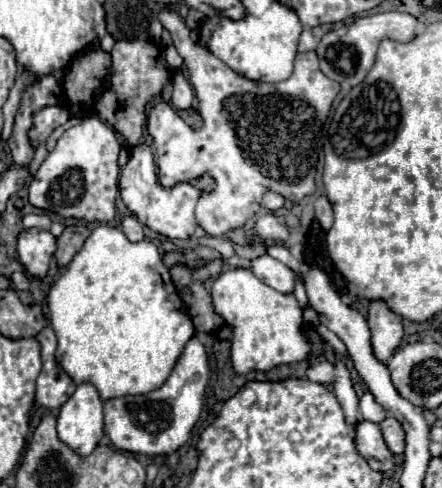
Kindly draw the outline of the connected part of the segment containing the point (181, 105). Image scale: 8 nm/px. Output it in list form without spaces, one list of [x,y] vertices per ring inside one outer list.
[[[181,72],[175,74],[173,86],[175,86],[175,90],[173,90],[173,106],[175,106],[177,110],[189,110],[189,108],[193,106],[193,98],[195,98],[195,96],[193,96],[191,84],[183,78]]]

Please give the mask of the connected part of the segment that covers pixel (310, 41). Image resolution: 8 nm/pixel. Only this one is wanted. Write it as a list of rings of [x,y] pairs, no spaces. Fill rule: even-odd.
[[[305,28],[303,30],[303,34],[301,34],[301,38],[299,38],[299,52],[309,52],[309,50],[315,50],[315,38],[313,38],[313,34],[311,34],[311,30],[309,28]]]

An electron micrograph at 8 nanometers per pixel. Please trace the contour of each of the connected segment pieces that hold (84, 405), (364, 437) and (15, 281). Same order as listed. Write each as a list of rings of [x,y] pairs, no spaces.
[[[79,384],[57,416],[59,438],[81,456],[93,452],[103,436],[103,402],[93,384]]]
[[[359,420],[355,426],[355,448],[359,456],[367,460],[367,464],[379,472],[389,472],[395,466],[393,454],[387,448],[381,430],[377,424]]]
[[[13,272],[13,274],[9,276],[9,280],[11,280],[11,284],[13,284],[13,288],[15,288],[17,292],[27,290],[27,288],[31,286],[31,280],[27,278],[27,274],[25,274],[25,272]]]

